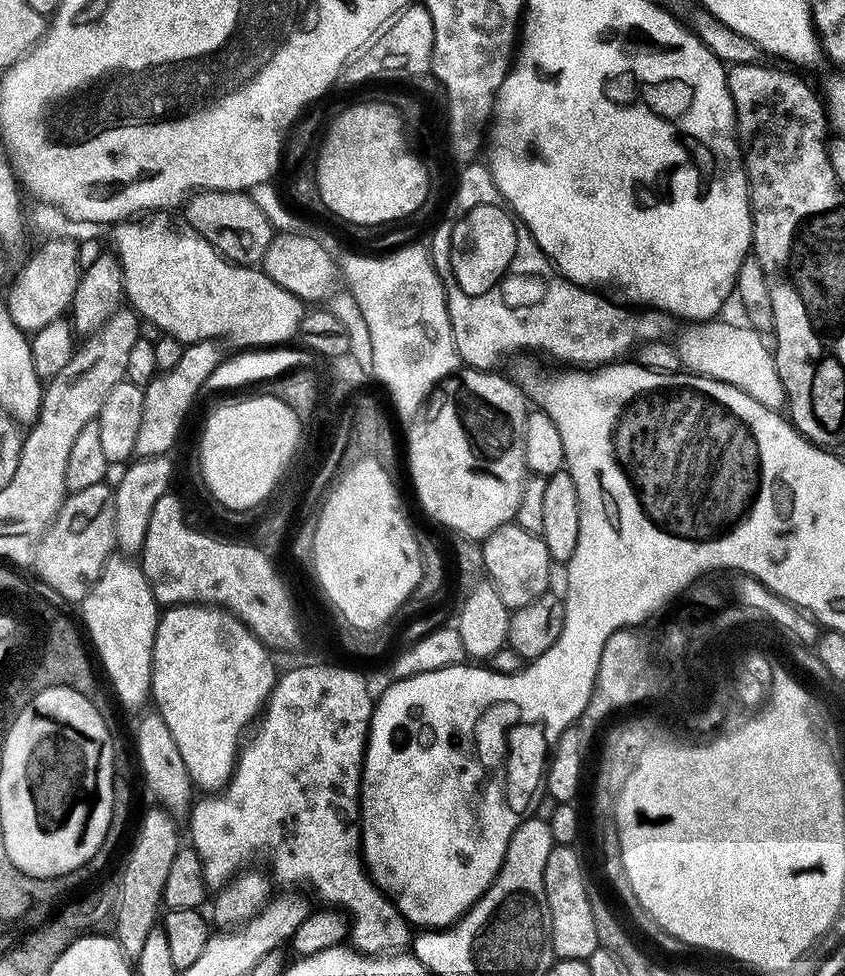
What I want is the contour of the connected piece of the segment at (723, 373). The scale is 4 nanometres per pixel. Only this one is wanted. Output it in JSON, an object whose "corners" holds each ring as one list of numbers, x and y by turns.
{"corners":[[704,322,681,334,676,344,676,352,685,369,696,372,700,376,718,378,718,382,726,382,738,386,750,398,762,402,762,406,773,410,785,407,782,378,778,378,778,366,773,349,764,341,765,337,751,326,739,328,736,324,716,324]]}

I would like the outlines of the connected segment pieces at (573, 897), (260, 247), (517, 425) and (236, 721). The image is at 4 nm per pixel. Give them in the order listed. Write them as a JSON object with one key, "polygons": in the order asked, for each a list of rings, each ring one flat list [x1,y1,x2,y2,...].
{"polygons":[[[556,846,553,847,550,858,546,858,544,889,546,906,550,910,552,950,562,960,588,960,590,954,594,954,594,950,599,948,594,913,591,909,593,893,588,890,584,864,576,850,572,846]],[[200,190,187,201,187,204,188,220,192,223,189,224,191,231,209,240,221,256,231,263,245,266,256,266,263,261,264,252,272,240,274,229,268,217,252,201,251,195,243,191]],[[461,367,455,374,440,381,432,390,425,405,420,410,419,416,407,425,408,428,408,472,412,475,412,484,416,487,416,496,424,507,424,512,432,520,445,524,457,537,464,537,473,542,482,542,494,530,498,530,503,524,511,524,515,521,518,502,522,502,522,490,524,482,529,475,528,463,526,462,526,446,524,445,524,431,526,430,526,418,530,411,526,393,519,383,507,380,496,370,483,368]],[[178,604,163,609,154,638,151,699,156,700,155,707,170,728,174,746,178,746,188,777,197,789,219,790,232,777,242,737,261,715,278,679,278,668,272,665,268,656,271,656,269,649,260,643,258,637,223,608,206,604]]]}

